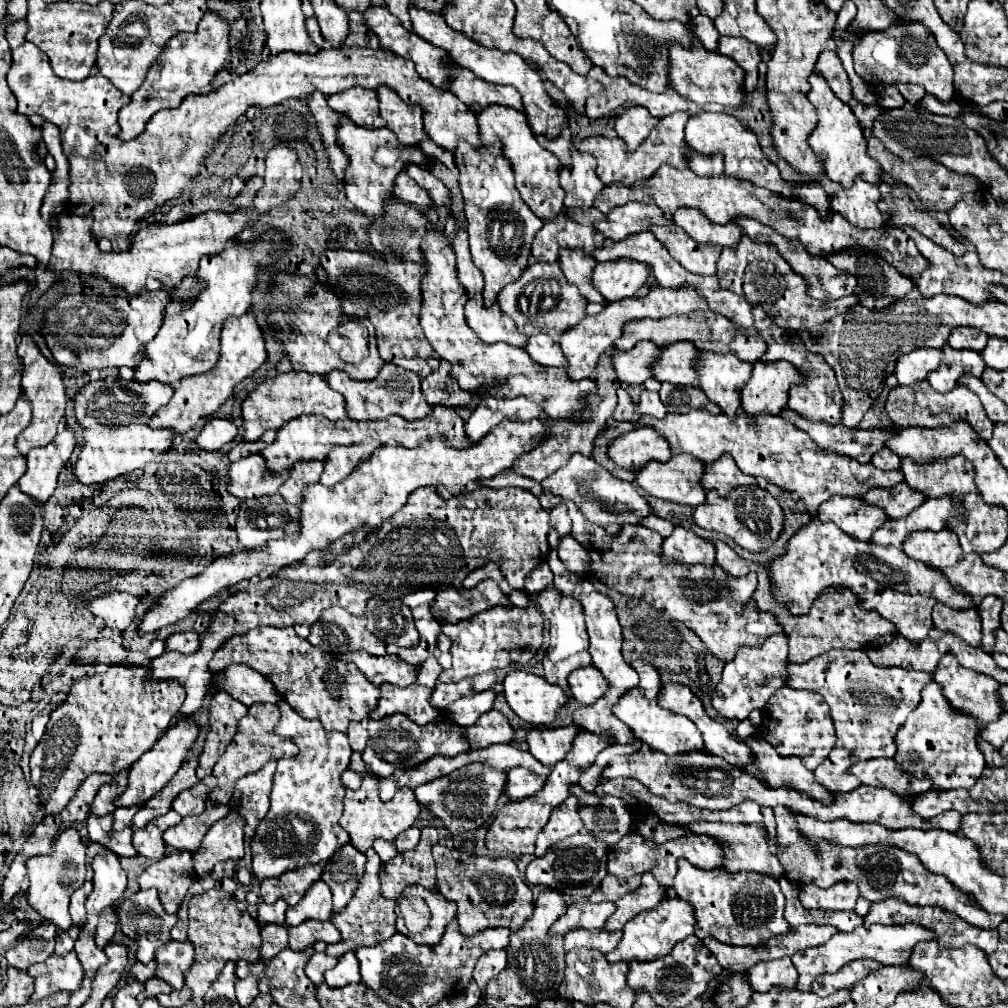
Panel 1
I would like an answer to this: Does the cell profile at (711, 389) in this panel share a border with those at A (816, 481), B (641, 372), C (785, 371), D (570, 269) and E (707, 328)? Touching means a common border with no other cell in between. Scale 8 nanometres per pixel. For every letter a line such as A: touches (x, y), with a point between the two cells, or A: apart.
A: touches (729, 417)
B: apart
C: touches (745, 385)
D: apart
E: touches (728, 352)

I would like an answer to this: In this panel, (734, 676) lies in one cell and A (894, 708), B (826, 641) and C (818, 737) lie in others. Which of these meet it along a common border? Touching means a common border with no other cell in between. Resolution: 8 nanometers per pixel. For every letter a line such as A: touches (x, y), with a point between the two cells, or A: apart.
A: touches (787, 674)
B: touches (787, 645)
C: touches (772, 696)

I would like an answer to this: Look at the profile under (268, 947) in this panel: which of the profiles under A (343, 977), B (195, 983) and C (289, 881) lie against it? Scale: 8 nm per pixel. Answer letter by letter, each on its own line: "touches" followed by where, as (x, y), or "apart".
A: apart
B: touches (261, 941)
C: apart

